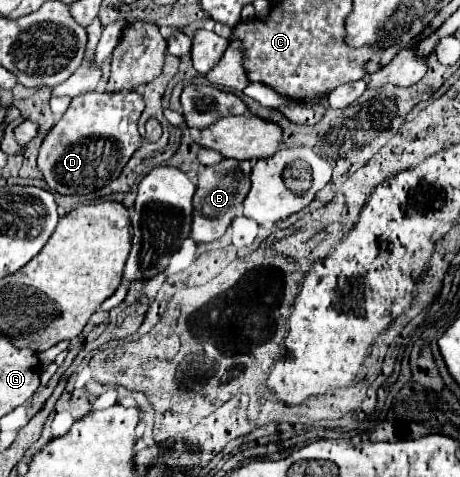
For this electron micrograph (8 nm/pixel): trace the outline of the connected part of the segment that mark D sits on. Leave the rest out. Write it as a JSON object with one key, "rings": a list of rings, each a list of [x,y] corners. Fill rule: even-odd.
{"rings":[[[136,90],[128,94],[86,92],[72,98],[70,108],[50,128],[38,150],[38,168],[50,190],[60,194],[90,194],[116,180],[142,144],[138,134],[142,110],[144,102]]]}

